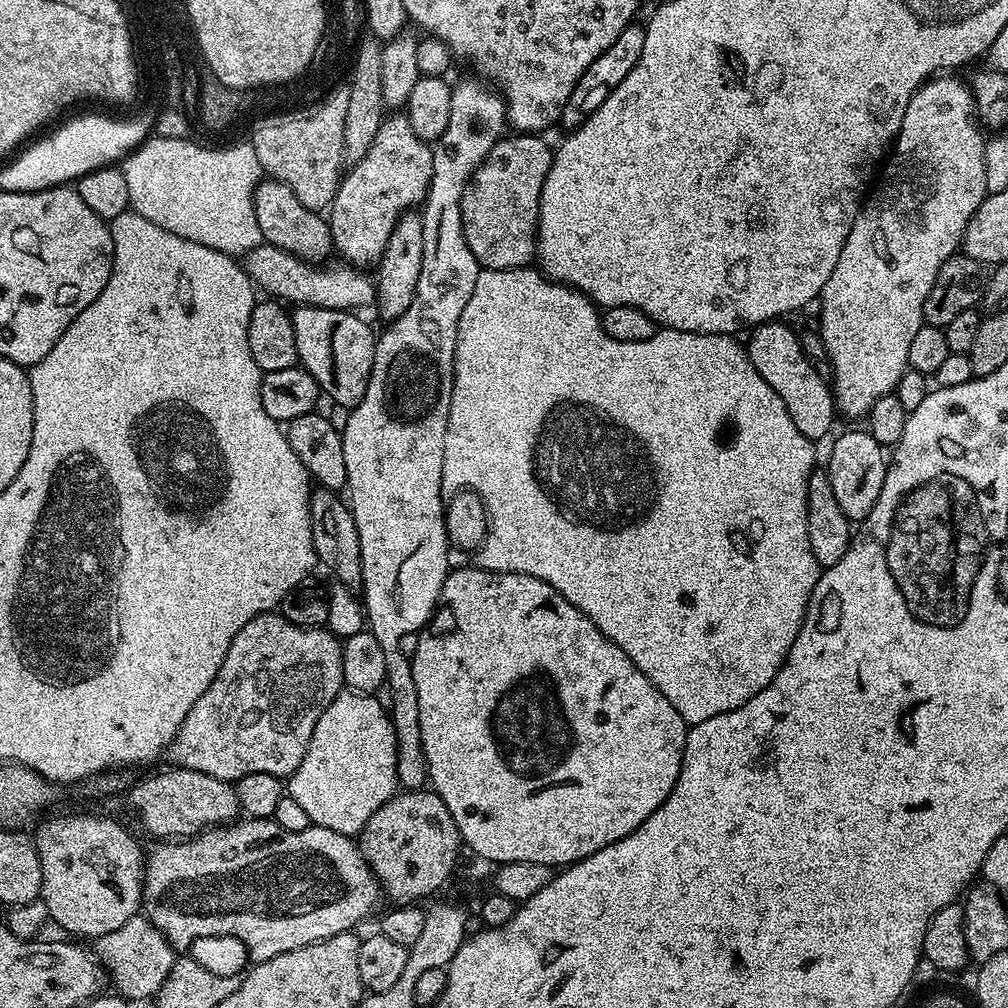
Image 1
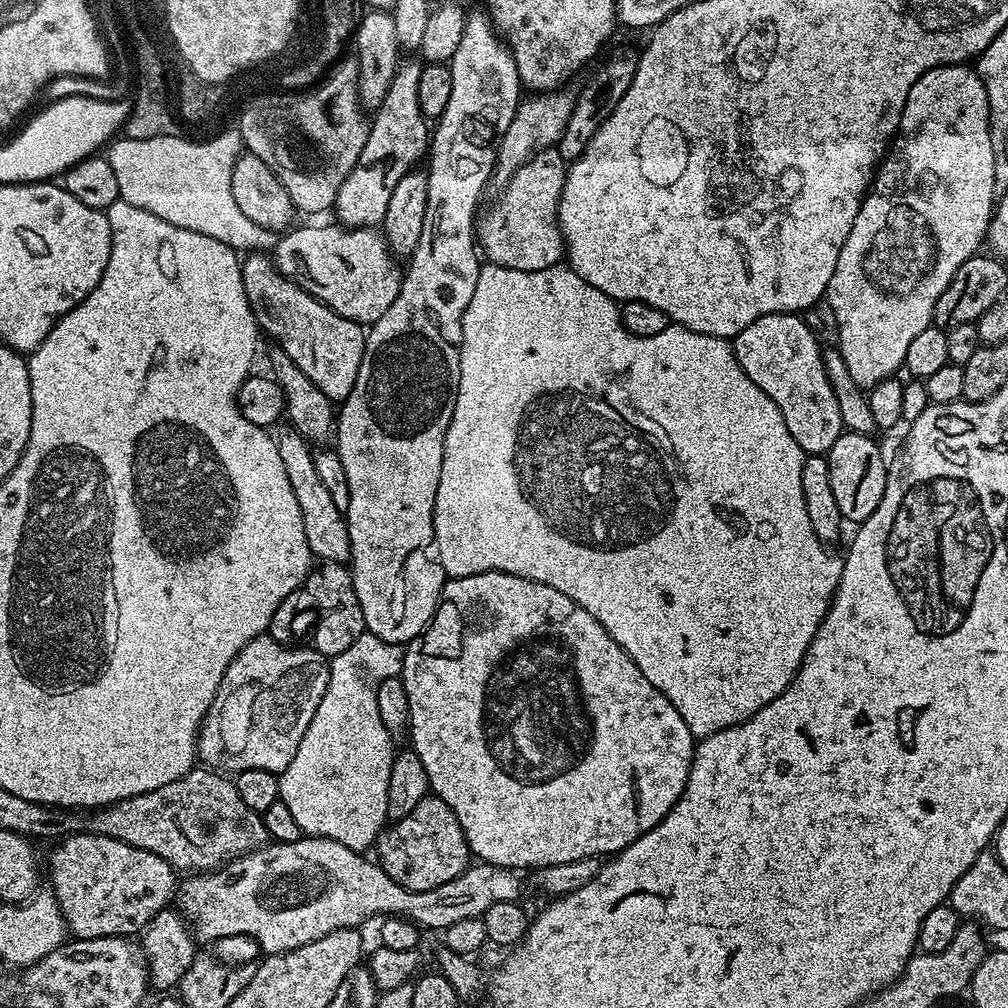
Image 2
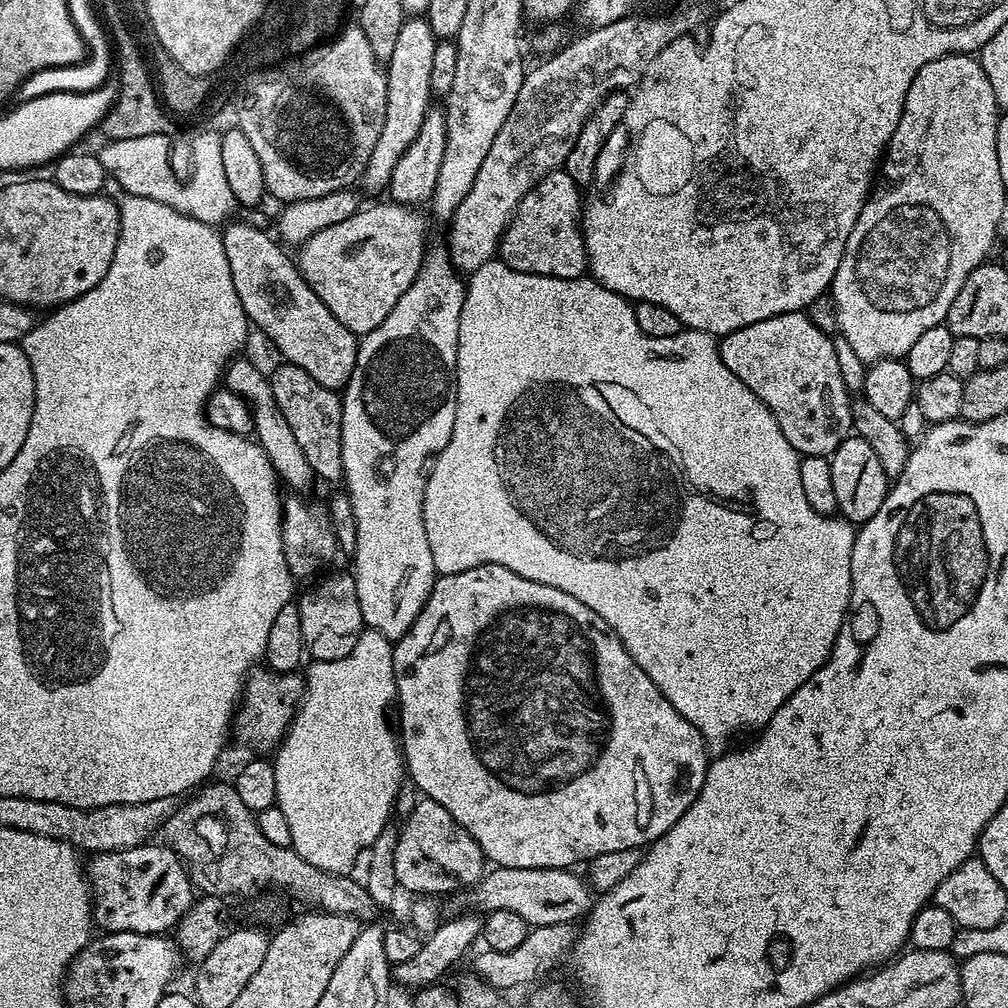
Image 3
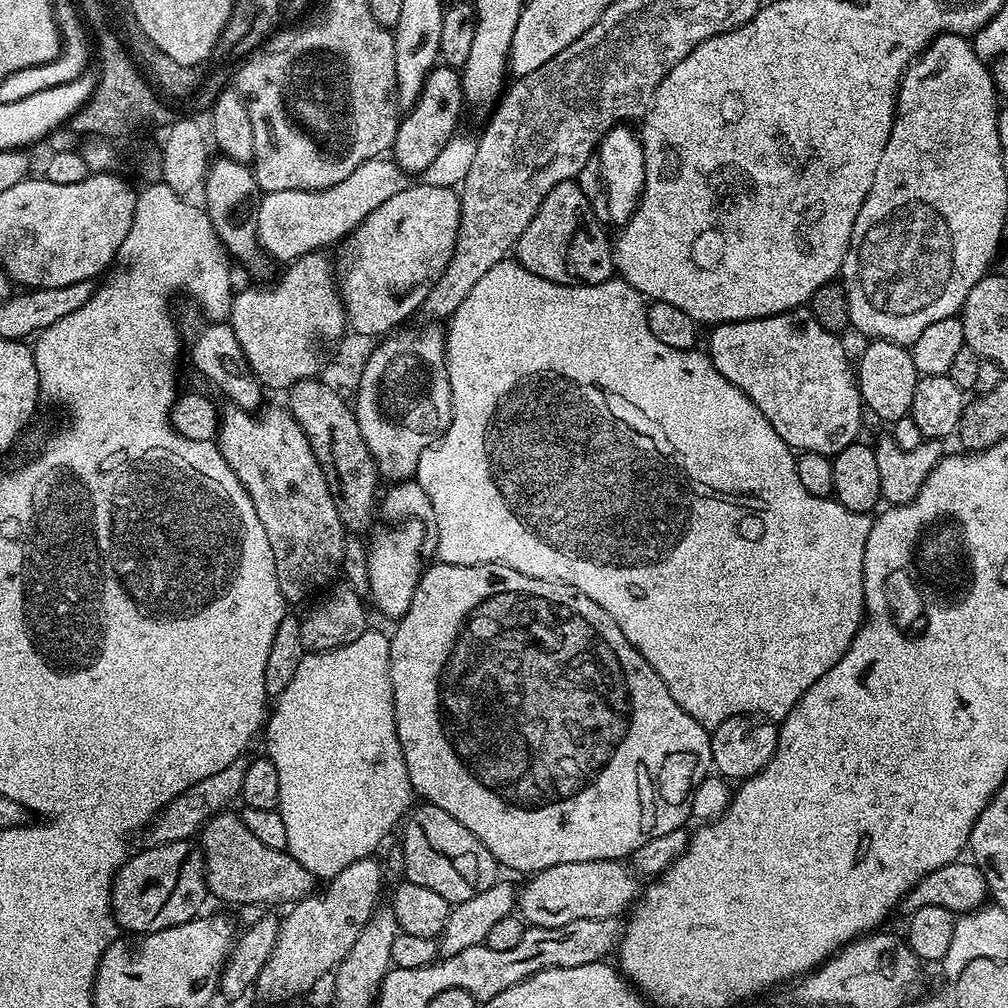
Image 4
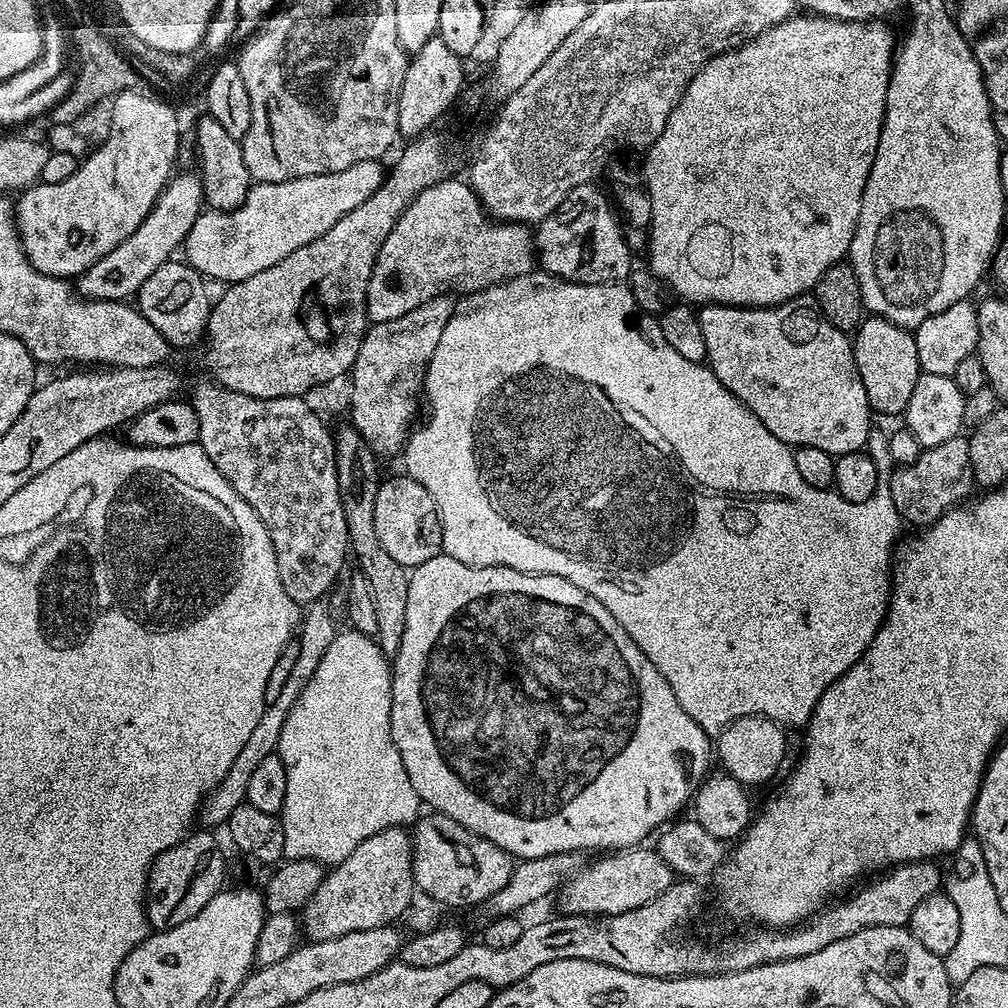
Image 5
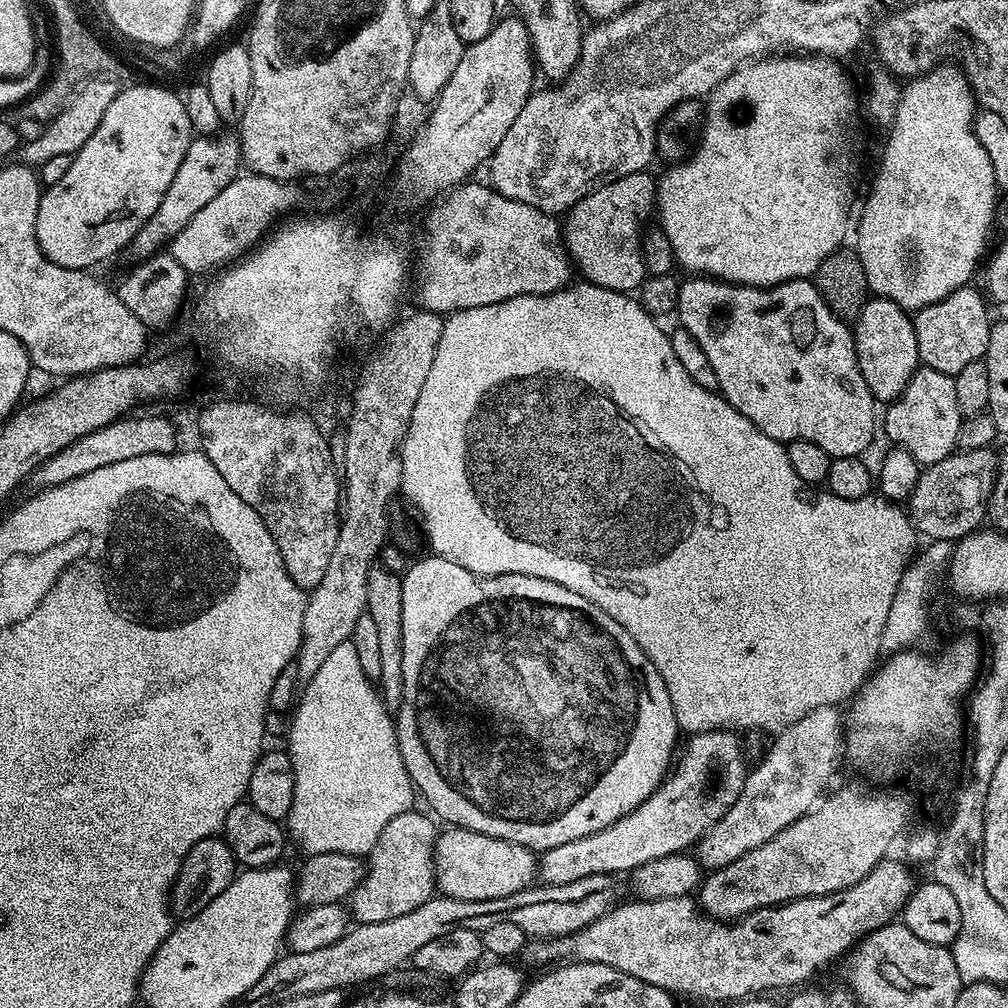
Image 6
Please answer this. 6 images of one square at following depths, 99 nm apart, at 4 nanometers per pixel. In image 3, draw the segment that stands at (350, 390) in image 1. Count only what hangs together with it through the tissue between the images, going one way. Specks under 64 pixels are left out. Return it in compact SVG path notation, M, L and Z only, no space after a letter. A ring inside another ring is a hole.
M252 224L223 225L222 235L226 246L226 259L230 262L230 275L234 278L234 290L238 290L238 298L242 302L242 310L248 315L249 321L256 324L268 335L268 340L281 352L283 359L289 364L297 364L314 382L322 382L322 386L333 390L343 390L348 385L350 374L354 374L356 365L356 349L358 337L356 333L346 330L334 314L314 294L314 290L304 281L297 261L287 256L285 245L274 239L271 231L263 232Z

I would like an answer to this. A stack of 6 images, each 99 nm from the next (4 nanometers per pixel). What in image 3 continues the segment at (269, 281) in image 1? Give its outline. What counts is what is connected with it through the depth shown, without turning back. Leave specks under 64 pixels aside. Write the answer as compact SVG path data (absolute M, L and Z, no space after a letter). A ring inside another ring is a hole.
M387 203L361 207L346 222L318 230L298 248L298 267L304 281L322 298L330 314L360 338L382 326L382 318L410 290L410 282L424 261L429 217L415 207Z

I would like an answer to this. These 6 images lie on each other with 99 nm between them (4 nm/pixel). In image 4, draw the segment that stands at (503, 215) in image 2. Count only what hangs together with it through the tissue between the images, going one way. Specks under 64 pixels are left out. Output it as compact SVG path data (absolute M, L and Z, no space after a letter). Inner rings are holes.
M576 180L558 182L542 198L542 204L530 218L530 226L522 230L514 249L515 259L530 274L559 284L601 284L613 279L613 241L605 225L595 216L586 195L582 194Z

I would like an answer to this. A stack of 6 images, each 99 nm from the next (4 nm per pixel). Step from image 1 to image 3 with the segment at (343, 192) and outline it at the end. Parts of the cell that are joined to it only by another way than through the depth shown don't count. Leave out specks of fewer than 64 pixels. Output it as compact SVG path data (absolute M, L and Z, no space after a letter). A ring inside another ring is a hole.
M405 19L394 45L394 54L386 62L386 123L382 125L382 135L374 146L374 154L370 154L370 162L366 162L364 167L362 185L368 192L383 193L387 189L394 174L394 166L398 166L398 158L402 158L406 146L414 142L414 137L430 110L431 104L428 103L434 99L430 74L437 43L434 30L428 25L427 19Z

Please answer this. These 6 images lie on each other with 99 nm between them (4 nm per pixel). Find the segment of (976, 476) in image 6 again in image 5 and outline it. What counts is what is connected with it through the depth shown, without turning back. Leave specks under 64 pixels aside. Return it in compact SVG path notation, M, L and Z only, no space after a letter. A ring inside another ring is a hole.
M963 435L950 438L950 442L942 442L942 446L923 449L913 464L897 467L895 471L892 481L887 481L886 486L890 490L890 498L894 498L901 521L907 523L909 520L919 526L930 525L948 509L955 508L973 495L974 473L968 442Z

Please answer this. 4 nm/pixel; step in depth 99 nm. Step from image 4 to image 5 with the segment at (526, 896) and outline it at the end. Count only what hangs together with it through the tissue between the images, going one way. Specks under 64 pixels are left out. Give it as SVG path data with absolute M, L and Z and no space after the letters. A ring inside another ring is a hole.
M637 846L635 848L622 848L613 851L602 860L596 860L592 865L581 867L576 875L571 876L566 883L558 889L560 896L561 913L569 916L613 916L622 914L626 910L638 910L638 906L646 906L646 902L654 902L658 894L662 894L674 882L674 874L666 862L656 853L655 847Z

